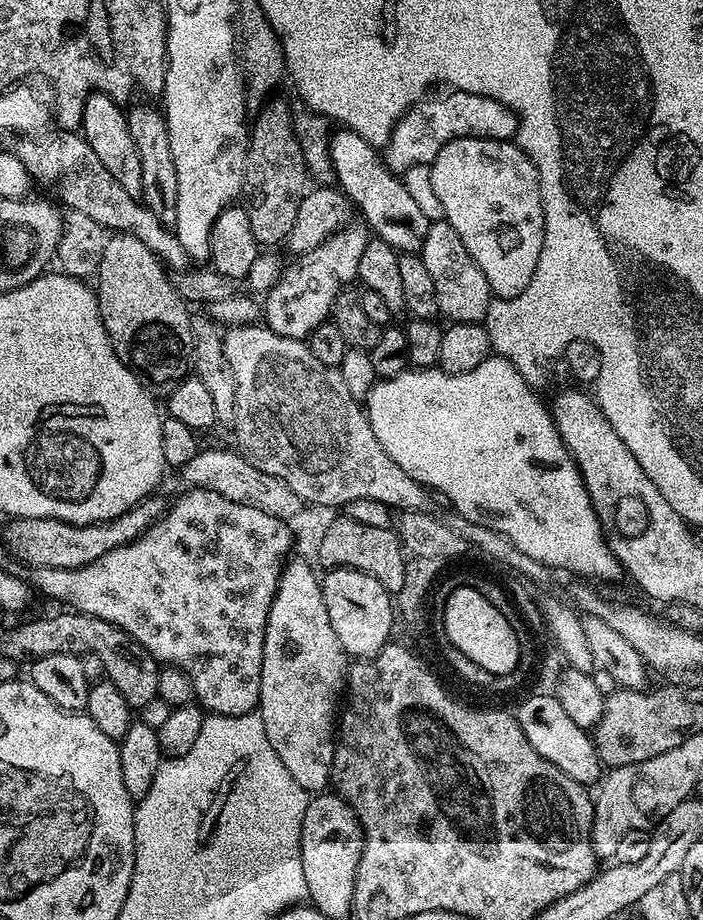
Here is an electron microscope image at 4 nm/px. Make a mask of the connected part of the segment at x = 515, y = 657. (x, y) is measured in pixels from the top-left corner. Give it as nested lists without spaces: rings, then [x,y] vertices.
[[[473,586],[456,588],[447,593],[444,604],[444,624],[450,642],[470,658],[470,662],[478,662],[482,670],[492,676],[510,675],[517,671],[520,658],[519,638],[506,617],[483,597]]]

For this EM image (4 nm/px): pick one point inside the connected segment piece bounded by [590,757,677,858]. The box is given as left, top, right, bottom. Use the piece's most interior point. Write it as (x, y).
(632, 796)

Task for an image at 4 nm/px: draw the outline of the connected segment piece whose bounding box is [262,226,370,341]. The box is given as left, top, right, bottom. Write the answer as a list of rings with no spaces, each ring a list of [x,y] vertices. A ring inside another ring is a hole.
[[[342,227],[318,247],[297,255],[292,260],[293,264],[288,264],[280,273],[280,280],[262,300],[263,323],[274,330],[274,334],[307,341],[308,335],[331,317],[332,307],[342,286],[351,285],[348,283],[357,279],[358,262],[370,239],[367,227],[352,227]]]

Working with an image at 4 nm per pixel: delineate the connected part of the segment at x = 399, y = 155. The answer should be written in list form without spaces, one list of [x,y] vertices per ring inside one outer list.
[[[469,92],[449,93],[441,100],[421,99],[397,120],[391,140],[382,148],[382,159],[389,172],[403,174],[412,168],[431,165],[438,150],[458,138],[478,136],[481,140],[511,141],[515,137],[517,118],[502,102]]]

